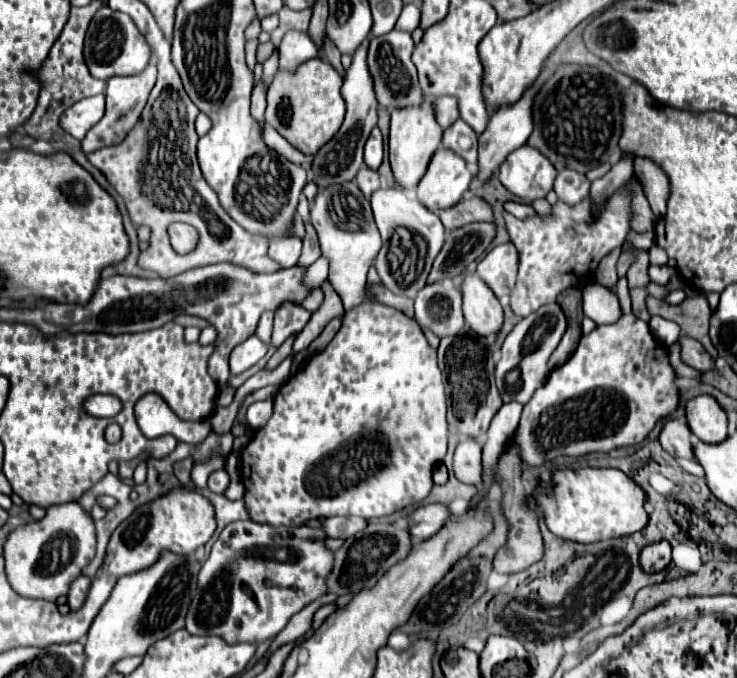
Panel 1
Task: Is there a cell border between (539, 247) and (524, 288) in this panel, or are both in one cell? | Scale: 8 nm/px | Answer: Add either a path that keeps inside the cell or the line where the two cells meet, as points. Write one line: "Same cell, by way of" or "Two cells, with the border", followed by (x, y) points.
Same cell, by way of (522, 275)

